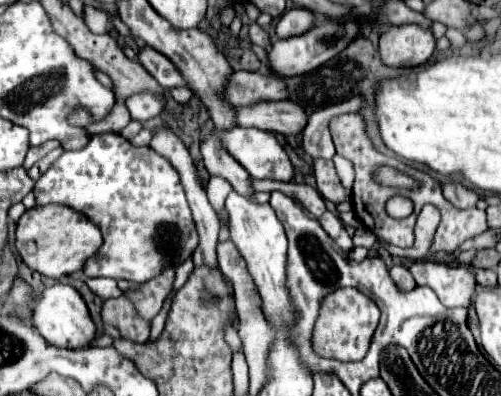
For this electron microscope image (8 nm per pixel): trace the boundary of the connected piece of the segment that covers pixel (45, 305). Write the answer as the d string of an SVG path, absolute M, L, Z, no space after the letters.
M55 283L45 287L41 295L37 295L31 303L31 325L51 343L57 347L67 349L81 349L87 347L95 339L95 323L89 317L87 305L77 289L65 283Z

